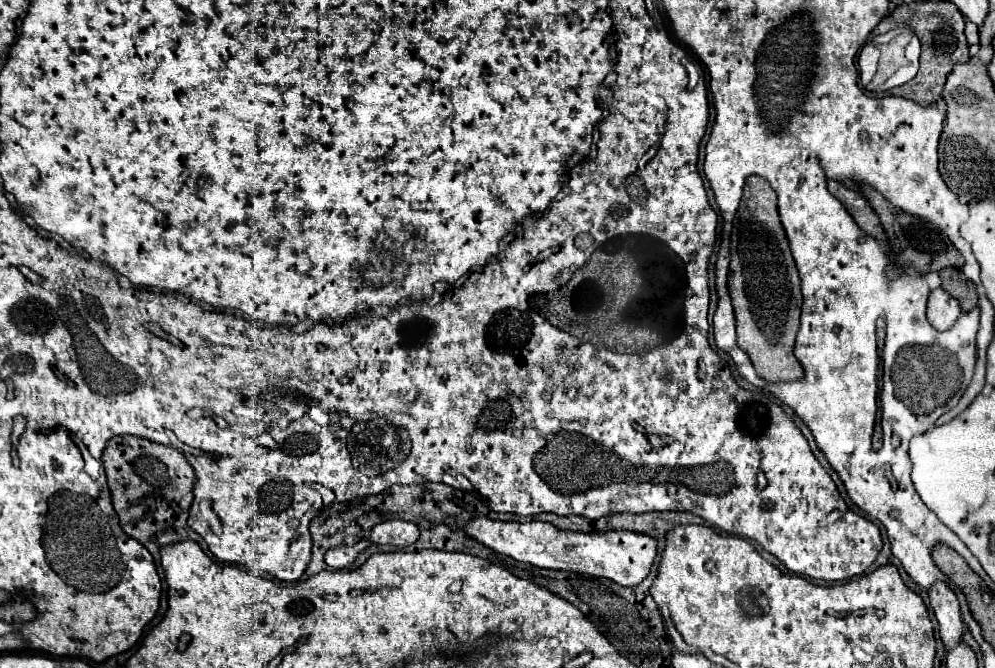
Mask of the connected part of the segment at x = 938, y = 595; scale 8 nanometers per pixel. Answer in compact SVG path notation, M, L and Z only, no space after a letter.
M935 583L929 591L931 607L939 621L939 635L945 645L945 651L951 651L963 635L963 621L959 613L959 603L955 593L945 583Z

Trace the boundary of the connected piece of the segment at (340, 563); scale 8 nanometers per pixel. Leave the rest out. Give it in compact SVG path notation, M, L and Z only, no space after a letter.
M339 545L339 547L333 547L325 553L325 563L331 567L331 569L343 569L347 563L351 563L353 559L349 559L349 547L347 545Z

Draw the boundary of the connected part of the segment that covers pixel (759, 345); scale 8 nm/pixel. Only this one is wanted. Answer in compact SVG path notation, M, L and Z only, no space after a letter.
M749 175L745 179L741 205L733 219L731 231L731 265L729 265L729 295L733 301L737 317L737 341L739 347L749 355L757 375L767 383L779 381L799 381L803 379L803 367L793 355L795 335L799 331L799 313L801 313L801 281L797 267L785 237L785 229L777 213L777 193L771 189L769 181L759 175Z

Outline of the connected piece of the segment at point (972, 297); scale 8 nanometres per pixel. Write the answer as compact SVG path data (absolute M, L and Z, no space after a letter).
M943 269L939 271L939 277L943 279L943 289L947 293L951 293L951 297L955 297L957 301L961 301L961 311L967 313L971 309L977 307L977 293L975 293L975 287L973 283L965 281L961 277L961 271L959 269Z

